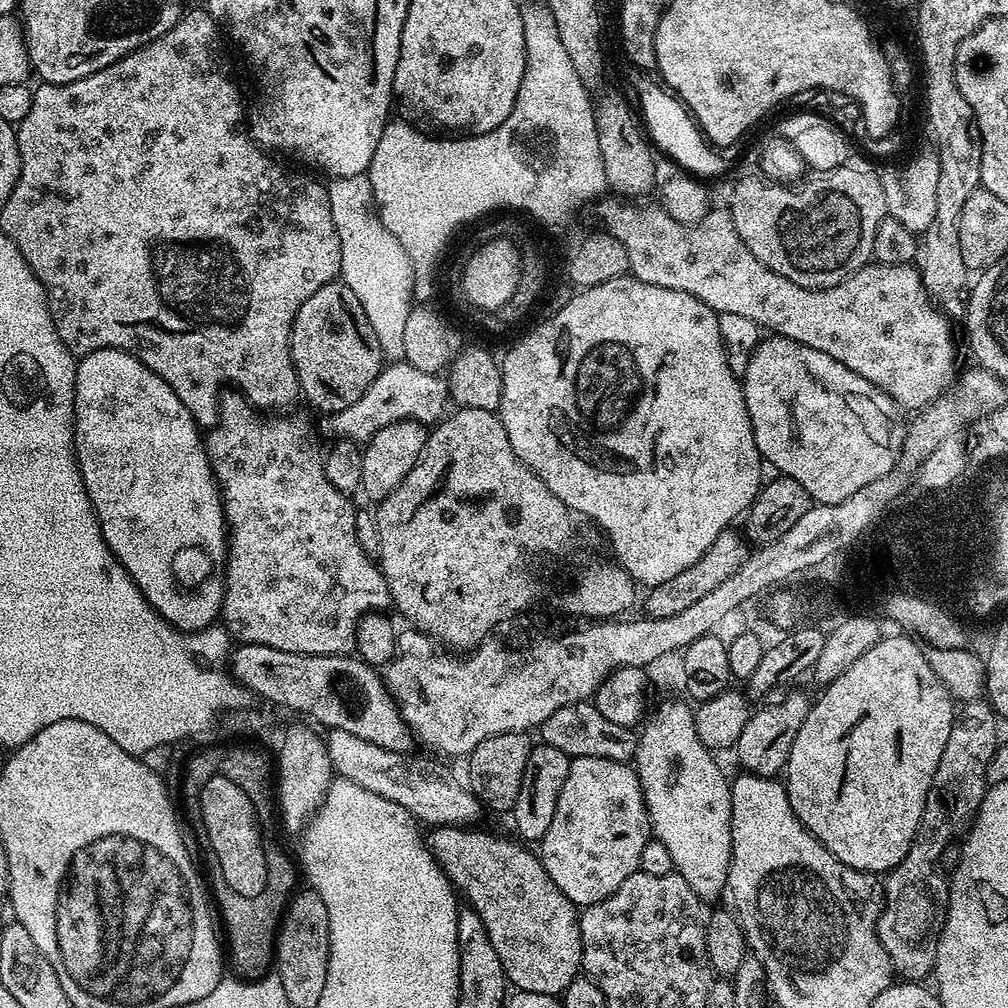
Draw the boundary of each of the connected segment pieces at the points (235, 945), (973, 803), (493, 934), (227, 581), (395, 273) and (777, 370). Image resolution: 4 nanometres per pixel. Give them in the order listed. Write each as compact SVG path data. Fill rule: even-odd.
M273 851L268 865L266 890L262 890L262 894L254 898L246 898L238 895L237 892L225 891L224 897L220 900L220 908L218 904L218 916L222 921L222 932L226 937L226 952L230 957L231 967L233 964L240 971L237 973L248 980L258 980L262 976L269 975L273 967L276 934L280 930L284 909L287 908L289 899L297 887L295 884L298 864L293 857L292 860L284 852Z
M942 750L942 758L938 762L938 770L934 770L932 785L926 794L924 813L916 831L916 838L908 849L907 860L896 865L894 874L887 877L884 909L878 918L876 933L890 958L893 973L905 981L920 982L925 979L923 976L933 975L938 912L936 916L936 904L930 897L916 896L915 886L904 879L914 875L919 868L926 867L955 832L963 833L971 825L984 800L984 775L990 772L991 763L989 756L964 756L964 752L962 756L956 756L956 752L950 754Z
M436 826L431 829L432 832L432 840L430 839L430 851L433 856L436 857L437 864L440 865L441 868L444 870L444 875L448 877L449 881L453 885L459 886L461 884L464 887L464 892L468 895L467 903L474 909L480 916L482 922L485 924L486 934L489 935L490 945L494 946L494 951L498 954L498 958L501 959L502 970L504 971L505 978L507 983L511 985L513 989L519 990L521 992L533 992L534 994L550 994L554 997L559 997L564 991L566 990L566 986L570 986L570 982L575 976L581 975L582 972L582 965L584 963L584 951L582 950L582 938L580 937L580 912L578 911L577 905L572 904L570 902L570 898L566 898L566 894L562 894L562 890L558 890L558 886L554 886L554 878L550 878L550 874L546 874L546 870L544 869L544 864L540 860L539 855L535 851L526 852L524 849L519 848L522 847L519 843L511 844L508 840L502 840L498 836L486 836L482 832L468 832L472 830L467 830L458 826Z
M228 416L207 433L206 447L208 450L208 459L212 466L212 475L218 485L218 492L222 497L222 505L224 507L224 518L226 521L226 559L224 562L224 603L222 605L222 624L226 629L229 637L235 638L240 644L261 644L262 646L270 646L274 650L286 650L287 652L297 652L303 656L335 656L343 653L344 648L353 643L356 634L356 624L361 617L367 615L373 610L384 610L392 604L392 596L388 592L388 584L384 580L384 573L380 571L379 567L364 553L362 546L358 546L358 538L356 537L356 513L357 509L352 508L352 504L348 501L349 497L345 493L336 489L327 478L326 470L324 469L325 457L322 452L316 449L314 441L308 437L308 424L304 420L259 420L258 417L252 416L248 420L248 424L236 424L236 420L232 416Z
M367 175L338 176L327 185L330 198L330 214L334 218L334 226L340 239L340 276L342 283L354 290L358 302L362 302L362 310L366 310L366 318L370 318L370 326L374 326L374 334L378 334L378 346L382 346L385 357L392 362L404 360L403 335L406 318L414 305L412 295L412 263L398 238L386 230L380 221L372 198L372 187Z
M768 338L765 342L757 343L753 353L748 358L748 363L742 368L742 383L744 385L744 397L746 398L746 410L750 414L750 422L754 430L754 442L758 446L761 457L765 461L768 460L777 469L775 470L781 476L789 476L794 478L794 482L798 482L798 486L802 486L802 490L806 490L806 494L811 496L816 504L834 504L840 503L846 498L850 498L862 487L867 486L875 479L881 479L884 475L891 471L895 466L896 459L901 452L902 428L896 424L892 424L891 412L894 411L892 399L885 396L879 388L876 388L866 378L862 378L858 374L854 374L854 370L850 370L846 366L842 366L842 362L838 362L834 358L830 358L830 354L822 354L818 350L814 350L805 344L798 344L794 340L785 340L783 338Z

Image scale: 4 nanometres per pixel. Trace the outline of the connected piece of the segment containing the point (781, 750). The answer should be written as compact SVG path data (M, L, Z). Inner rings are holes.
M792 690L786 702L778 706L764 704L749 715L746 726L742 726L742 734L738 734L738 742L734 749L736 760L741 764L745 773L754 776L775 777L785 771L788 755L794 746L794 738L798 738L798 730L808 717L810 700L802 693Z

